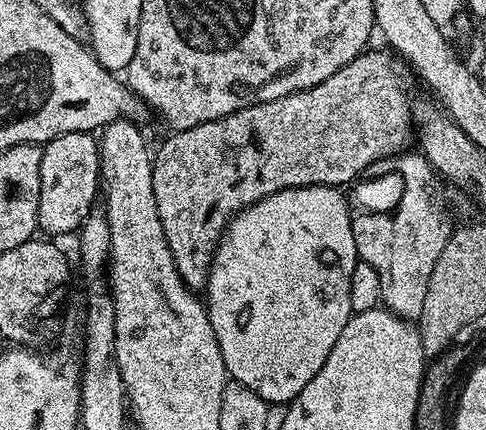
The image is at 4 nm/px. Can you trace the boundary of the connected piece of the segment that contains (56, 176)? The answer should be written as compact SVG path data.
M69 132L57 136L42 147L41 200L39 225L44 235L71 234L82 227L97 206L101 194L99 180L99 143L94 133Z

